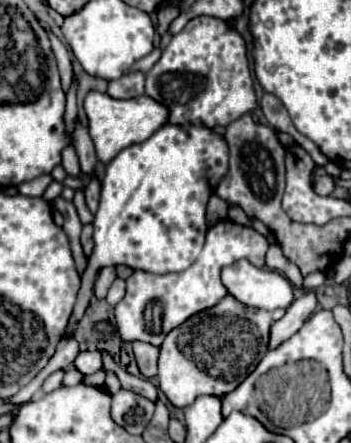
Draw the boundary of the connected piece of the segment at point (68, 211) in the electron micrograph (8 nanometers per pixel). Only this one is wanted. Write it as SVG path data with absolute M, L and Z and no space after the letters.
M57 196L53 202L51 202L51 208L61 212L63 218L65 218L65 224L63 224L63 230L67 232L69 240L71 240L71 250L73 250L73 256L75 256L75 262L77 262L77 270L79 274L83 274L85 270L85 262L87 258L83 256L83 250L81 250L81 244L79 244L79 236L81 236L81 222L79 222L79 216L77 216L77 210L73 206L73 202Z

